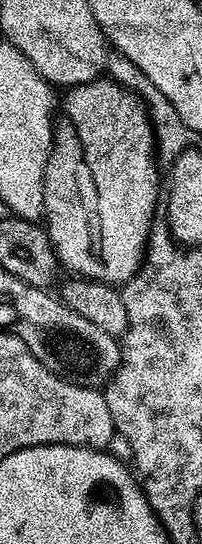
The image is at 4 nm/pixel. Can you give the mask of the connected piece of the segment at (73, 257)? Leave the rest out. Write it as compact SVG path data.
M99 77L92 80L91 83L85 83L79 87L71 87L65 92L66 95L61 96L60 99L60 110L56 115L56 122L54 124L54 148L50 154L50 160L46 166L46 176L44 177L44 205L46 206L46 213L44 216L44 226L46 228L47 235L50 236L50 244L54 246L54 251L58 254L59 264L63 268L66 267L70 270L70 273L73 273L75 276L84 278L84 279L97 279L99 283L108 283L111 285L125 285L127 281L131 279L138 271L138 268L142 266L144 262L144 252L146 250L146 241L150 237L150 226L156 222L156 215L154 215L154 210L159 209L160 201L158 205L158 170L160 170L159 164L156 162L156 148L154 146L154 130L150 124L150 114L147 111L147 104L143 102L139 96L135 95L133 91L127 91L126 88L122 87L120 84L114 82L113 79L109 77Z

